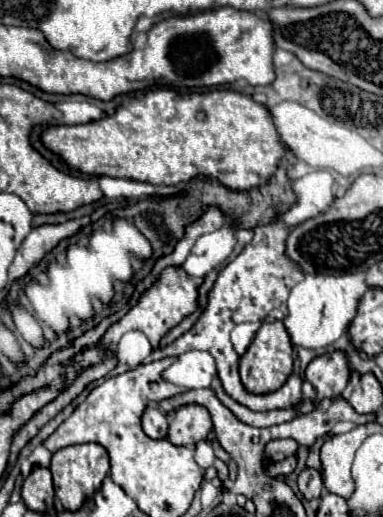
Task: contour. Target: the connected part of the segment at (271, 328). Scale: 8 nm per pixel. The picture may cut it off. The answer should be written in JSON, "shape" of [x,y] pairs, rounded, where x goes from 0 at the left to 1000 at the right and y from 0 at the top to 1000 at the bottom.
{"shape":[[[687,621],[661,663],[629,691],[629,710],[624,710],[629,741],[661,764],[697,764],[697,760],[713,760],[739,749],[739,741],[760,725],[760,714],[765,714],[765,667],[749,652],[749,640],[739,636],[739,625],[734,621],[718,621],[718,625]]]}

